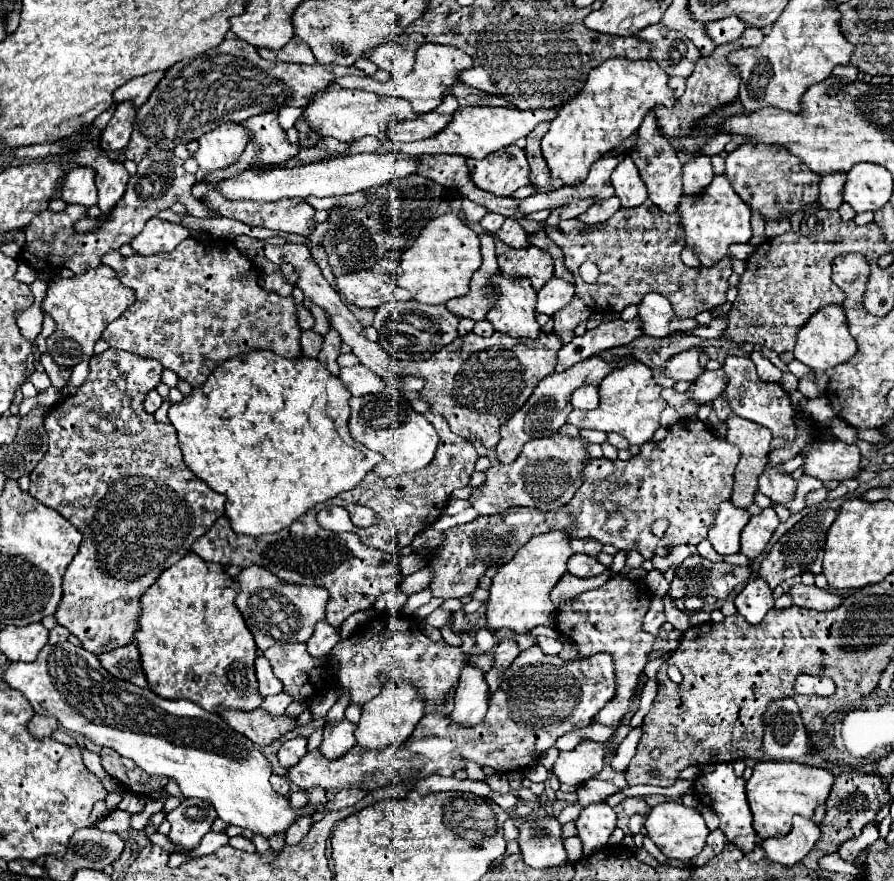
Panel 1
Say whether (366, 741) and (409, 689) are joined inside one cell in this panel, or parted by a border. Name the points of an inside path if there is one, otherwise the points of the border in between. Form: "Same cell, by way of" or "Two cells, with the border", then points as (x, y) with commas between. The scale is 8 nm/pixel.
Same cell, by way of (386, 717)

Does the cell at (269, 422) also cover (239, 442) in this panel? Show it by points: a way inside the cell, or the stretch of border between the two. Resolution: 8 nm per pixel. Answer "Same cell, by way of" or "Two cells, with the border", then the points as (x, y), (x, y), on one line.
Same cell, by way of (257, 436)

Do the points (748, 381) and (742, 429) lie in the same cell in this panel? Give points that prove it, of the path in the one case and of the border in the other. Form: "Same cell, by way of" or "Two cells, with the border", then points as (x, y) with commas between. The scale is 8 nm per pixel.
Two cells, with the border (732, 413), (737, 414), (737, 416), (741, 416), (741, 418), (746, 418), (751, 422), (761, 424), (761, 426), (767, 427), (772, 432), (772, 449)

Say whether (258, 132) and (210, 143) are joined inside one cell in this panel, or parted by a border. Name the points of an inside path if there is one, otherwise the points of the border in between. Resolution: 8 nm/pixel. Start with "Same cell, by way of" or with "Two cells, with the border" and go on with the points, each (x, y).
Two cells, with the border (206, 175), (230, 168), (239, 159), (248, 142), (248, 132), (242, 124)

